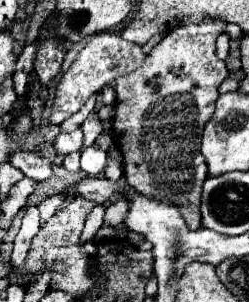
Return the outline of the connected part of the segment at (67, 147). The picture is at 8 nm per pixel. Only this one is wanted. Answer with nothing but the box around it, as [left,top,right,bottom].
[52,127,82,157]

